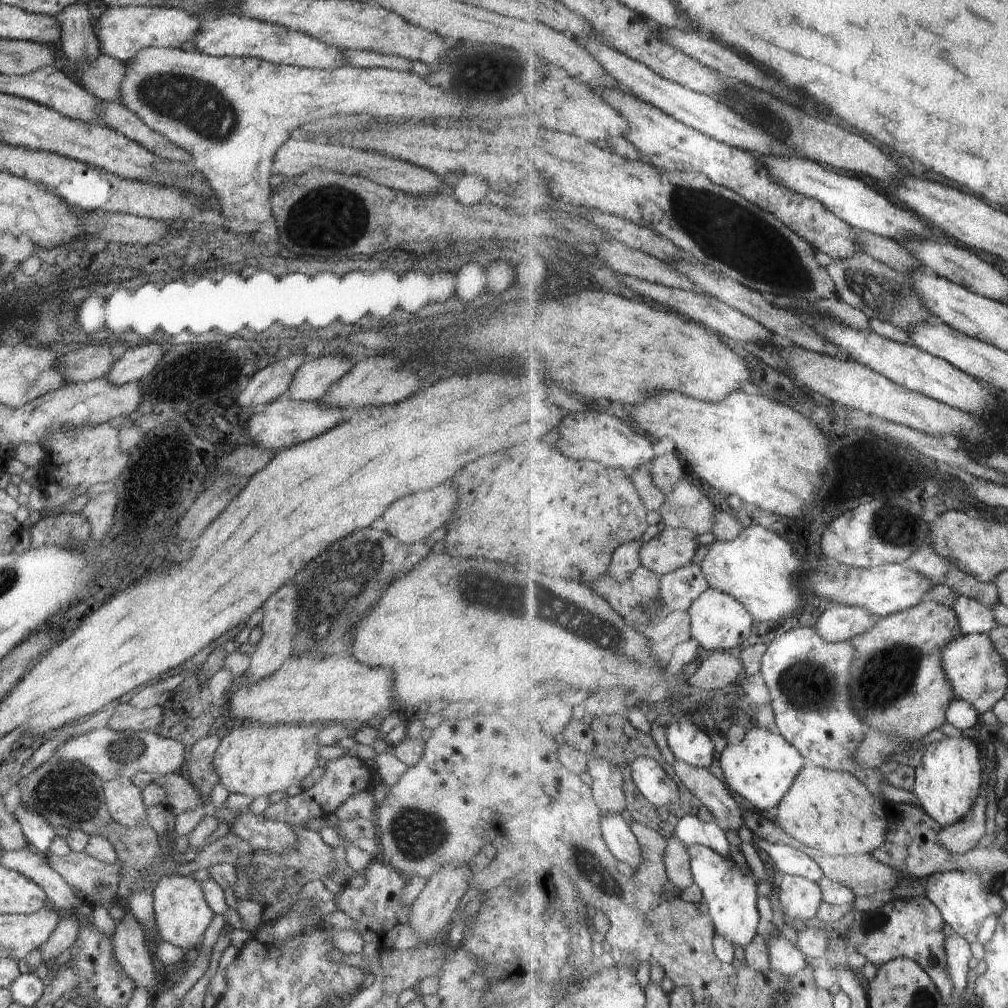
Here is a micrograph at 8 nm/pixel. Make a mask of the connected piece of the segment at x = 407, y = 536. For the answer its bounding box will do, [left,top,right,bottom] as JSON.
[377,481,458,546]

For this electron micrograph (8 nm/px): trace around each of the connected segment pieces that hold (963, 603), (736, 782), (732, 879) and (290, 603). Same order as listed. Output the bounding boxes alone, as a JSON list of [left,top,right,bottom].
[[953,595,1000,635],[721,727,808,812],[690,844,763,949],[244,584,298,682]]

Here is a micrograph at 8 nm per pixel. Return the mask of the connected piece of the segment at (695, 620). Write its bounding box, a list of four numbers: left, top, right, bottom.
[689,587,757,652]

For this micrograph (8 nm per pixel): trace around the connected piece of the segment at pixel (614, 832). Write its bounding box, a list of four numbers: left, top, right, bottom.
[601,812,642,869]

